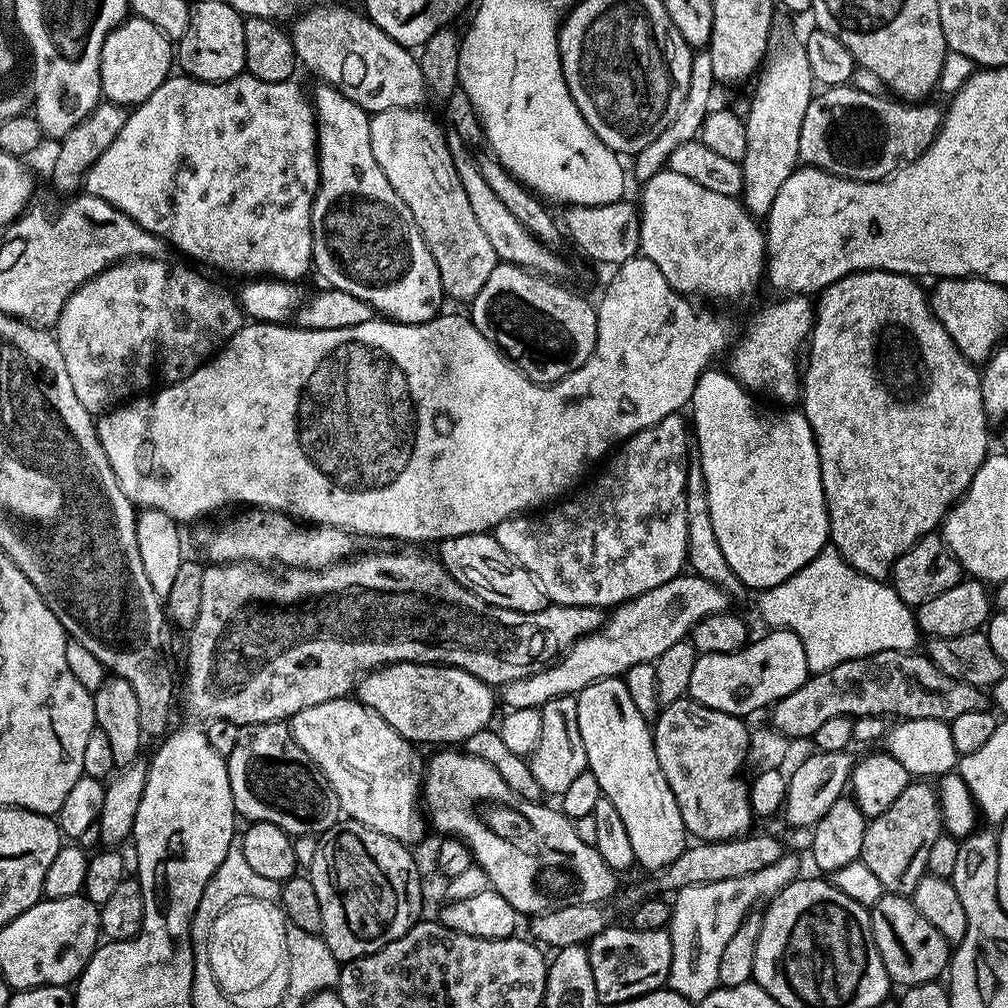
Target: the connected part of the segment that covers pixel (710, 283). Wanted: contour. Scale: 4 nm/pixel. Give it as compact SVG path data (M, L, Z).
M662 171L654 174L654 178L643 181L638 199L640 209L640 252L658 270L662 270L662 278L670 282L670 286L683 296L709 296L712 300L720 300L723 296L748 296L760 280L766 276L766 257L768 241L761 221L753 216L743 203L735 196L714 194L714 190L706 190L706 186L698 186L691 178L683 174Z

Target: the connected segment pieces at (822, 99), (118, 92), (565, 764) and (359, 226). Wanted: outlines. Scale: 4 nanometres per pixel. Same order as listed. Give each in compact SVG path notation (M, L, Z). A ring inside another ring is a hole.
M848 84L825 87L823 90L817 91L815 95L813 95L810 106L806 106L806 118L802 118L802 134L798 137L800 164L809 168L817 168L823 172L829 172L835 176L841 176L847 180L860 180L863 184L866 182L874 182L875 180L885 180L887 176L891 176L893 172L897 172L898 169L903 168L905 164L917 160L918 157L934 142L934 138L940 129L940 124L944 121L944 112L928 103L932 102L901 102L899 99L889 98L884 94L879 96L866 94L862 90L853 88Z
M141 16L125 18L102 42L100 55L100 90L110 104L135 106L146 102L158 86L167 80L174 68L173 41L161 34L158 26L146 22Z
M563 696L546 702L540 709L542 714L542 734L538 737L538 746L528 760L530 770L538 782L541 793L559 798L574 783L574 778L588 767L586 746L582 746L582 730L578 730L578 710L576 696Z
M323 82L317 83L317 85L316 96L314 92L314 107L316 109L316 154L320 158L320 184L316 187L316 197L312 203L312 263L315 271L317 273L320 271L325 285L338 290L346 290L346 294L354 294L354 298L362 298L362 302L366 302L372 307L373 313L395 320L397 324L425 324L427 320L436 319L441 315L443 308L440 307L443 306L444 300L446 301L442 278L438 274L434 254L430 254L430 250L414 222L414 214L410 214L406 202L402 202L402 198L398 198L394 186L390 186L390 182L386 182L386 174L382 174L382 166L378 166L378 158L374 158L374 146L370 146L372 116L362 106L350 102L350 98L343 96L338 89Z

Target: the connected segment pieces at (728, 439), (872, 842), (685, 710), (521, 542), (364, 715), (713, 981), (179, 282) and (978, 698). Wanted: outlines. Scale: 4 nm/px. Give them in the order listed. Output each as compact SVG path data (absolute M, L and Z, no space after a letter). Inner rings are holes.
M705 386L697 387L694 397L694 408L696 404L696 424L694 420L694 444L700 447L698 459L700 461L700 469L706 478L706 494L710 498L710 518L714 522L714 534L718 537L718 546L722 550L722 554L726 554L726 562L730 562L730 566L734 570L734 574L740 579L741 585L745 589L756 588L755 590L763 590L778 586L786 578L790 578L793 572L799 570L801 564L809 564L815 558L818 550L823 549L826 544L826 509L824 507L824 491L822 490L822 478L818 474L818 461L816 459L816 439L812 433L812 429L808 426L808 421L803 419L801 413L796 410L780 410L784 412L760 412L760 408L756 404L752 404L753 397L746 394L745 389L739 386L731 386L732 388L704 388Z
M910 782L882 814L871 817L862 838L860 861L882 882L885 893L911 897L912 891L928 871L930 850L942 835L944 819L940 813L940 798L928 782Z
M687 698L663 705L660 715L654 721L652 741L658 754L658 766L674 794L674 802L678 802L684 830L689 837L700 842L734 840L751 829L748 827L754 823L752 797L749 785L740 777L740 771L746 768L749 737L750 729L741 717L710 710Z
M677 414L662 418L662 422L654 422L654 426L650 426L625 440L623 444L619 445L618 450L613 451L607 457L606 463L603 465L605 468L577 496L569 495L567 498L553 503L549 510L541 513L543 515L542 518L534 518L535 516L530 514L521 514L503 520L496 529L493 529L492 535L499 545L515 561L518 561L524 569L530 570L534 574L536 580L543 586L544 593L551 603L566 605L571 608L574 606L586 606L587 608L611 610L626 603L627 600L638 598L638 594L646 594L646 590L654 590L654 586L662 586L662 582L670 582L670 578L681 575L688 558L686 490L684 487L686 486L686 474L688 473L688 461L690 459L690 453L688 453L688 444L690 448L690 424L689 421L687 424L682 417L683 415Z
M355 698L318 702L318 706L306 706L290 717L290 727L298 746L306 750L313 764L328 781L341 813L349 820L365 824L378 834L386 834L400 844L419 845L426 835L426 816L422 811L422 781L426 771L425 761L420 761L417 745L394 730L378 714Z
M785 854L778 858L778 862L774 862L774 866L754 870L754 874L746 874L742 878L726 878L726 882L686 886L675 893L674 903L671 905L672 918L666 929L672 943L667 987L693 1002L704 1000L715 988L721 987L718 965L722 962L722 954L726 951L734 930L742 926L742 922L757 907L759 900L764 902L778 895L800 875L799 858Z
M137 256L135 259L122 260L117 264L111 264L102 270L94 278L90 278L62 306L62 314L56 319L54 335L58 346L62 350L62 359L66 361L66 370L70 373L70 383L74 385L74 394L78 394L78 402L86 406L86 410L93 414L111 412L113 408L119 408L153 390L159 390L170 384L177 384L186 379L194 370L198 370L217 350L224 347L237 330L244 327L246 317L240 307L240 301L235 295L223 292L216 284L211 284L200 272L195 272L187 263L171 264L168 258L155 256Z
M882 650L838 662L838 666L830 666L830 670L809 675L808 681L798 686L794 694L786 694L786 698L772 705L771 727L781 737L793 736L800 740L803 736L804 739L812 737L822 722L839 716L882 716L900 720L930 718L951 722L962 714L970 714L970 710L989 707L989 697L981 689L958 682L958 678L950 678L950 674L942 674L927 655L916 655L915 651Z

